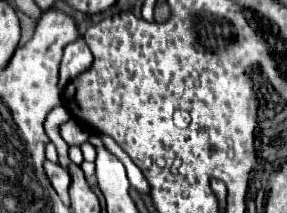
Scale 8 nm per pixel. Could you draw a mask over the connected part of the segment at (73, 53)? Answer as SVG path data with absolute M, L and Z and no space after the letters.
M83 40L67 44L63 60L61 60L61 68L59 68L59 88L65 88L69 80L85 72L91 66L91 62L93 62L91 50Z

